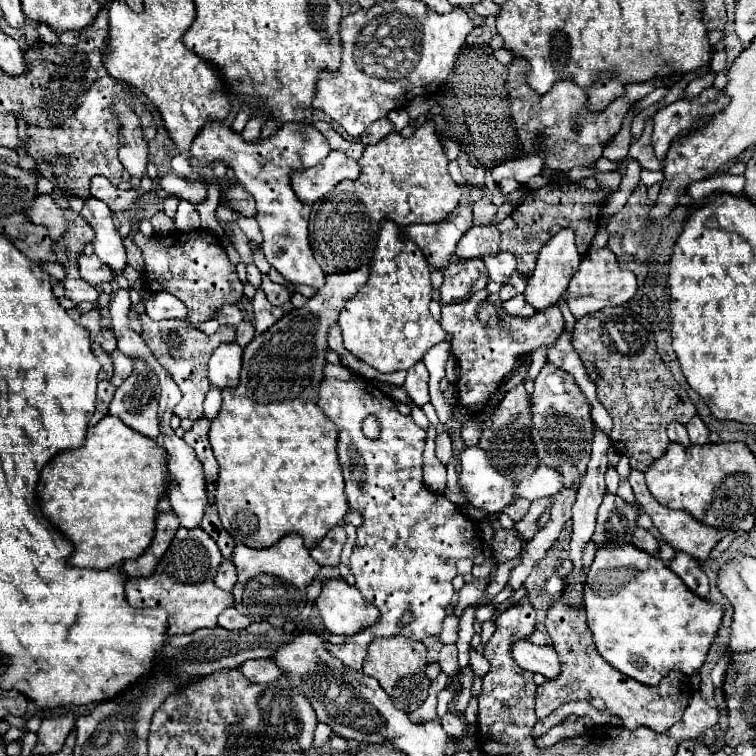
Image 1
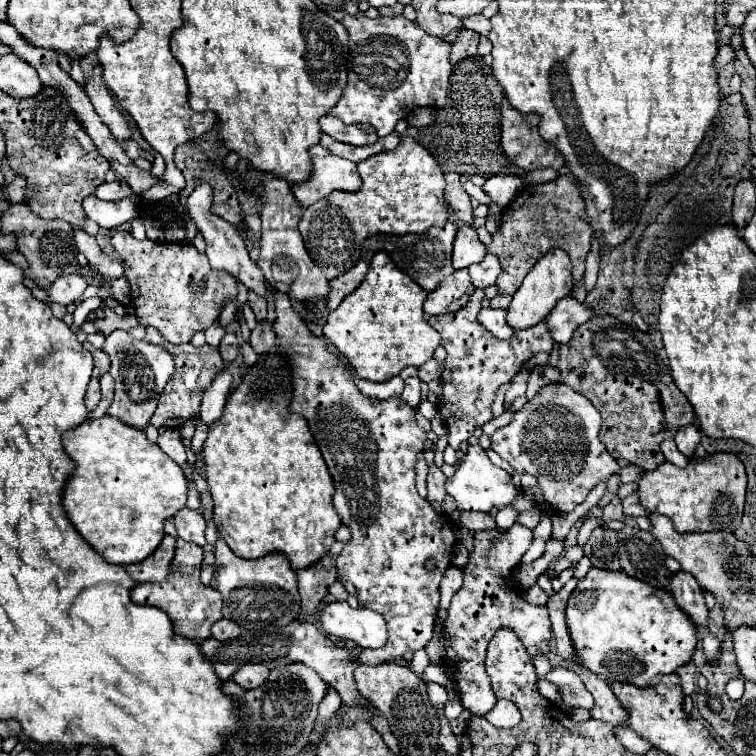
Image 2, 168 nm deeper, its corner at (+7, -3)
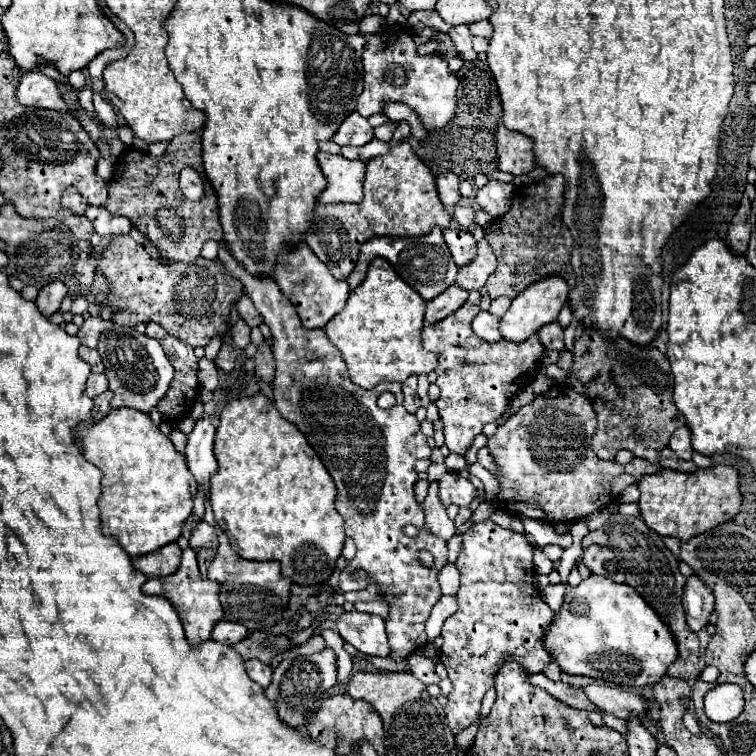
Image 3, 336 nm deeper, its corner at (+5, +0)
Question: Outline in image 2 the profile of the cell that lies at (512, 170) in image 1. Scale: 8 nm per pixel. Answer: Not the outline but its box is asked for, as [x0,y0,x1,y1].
[483,174,523,208]

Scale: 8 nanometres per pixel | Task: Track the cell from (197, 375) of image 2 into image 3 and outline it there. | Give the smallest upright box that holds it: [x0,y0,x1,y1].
[147,323,199,423]

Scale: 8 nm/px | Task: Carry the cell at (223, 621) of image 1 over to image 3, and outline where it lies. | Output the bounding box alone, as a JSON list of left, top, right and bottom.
[213,621,249,645]

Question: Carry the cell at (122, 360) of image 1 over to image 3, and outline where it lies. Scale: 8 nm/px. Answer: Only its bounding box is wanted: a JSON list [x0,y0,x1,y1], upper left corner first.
[93,391,111,419]

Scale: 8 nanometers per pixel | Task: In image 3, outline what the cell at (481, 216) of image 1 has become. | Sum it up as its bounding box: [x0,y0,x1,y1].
[435,173,461,207]

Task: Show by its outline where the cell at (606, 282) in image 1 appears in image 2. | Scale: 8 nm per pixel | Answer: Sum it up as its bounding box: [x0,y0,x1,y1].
[547,296,593,344]

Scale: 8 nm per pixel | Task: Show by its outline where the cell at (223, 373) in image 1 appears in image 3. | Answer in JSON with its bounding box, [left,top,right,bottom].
[185,419,217,499]

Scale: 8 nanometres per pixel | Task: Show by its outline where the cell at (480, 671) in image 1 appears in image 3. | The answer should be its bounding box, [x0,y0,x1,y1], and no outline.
[441,521,555,733]

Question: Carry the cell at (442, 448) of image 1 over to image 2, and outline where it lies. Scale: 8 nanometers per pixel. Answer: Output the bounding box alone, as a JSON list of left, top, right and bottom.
[427,464,445,512]

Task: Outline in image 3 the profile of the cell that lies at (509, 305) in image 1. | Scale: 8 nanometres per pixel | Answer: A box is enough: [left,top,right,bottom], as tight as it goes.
[471,311,501,341]

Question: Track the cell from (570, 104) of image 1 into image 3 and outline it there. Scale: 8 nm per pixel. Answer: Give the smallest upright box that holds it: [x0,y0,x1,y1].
[495,123,535,175]

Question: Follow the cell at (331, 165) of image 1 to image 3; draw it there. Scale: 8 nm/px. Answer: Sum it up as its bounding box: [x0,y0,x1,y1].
[317,153,365,203]

